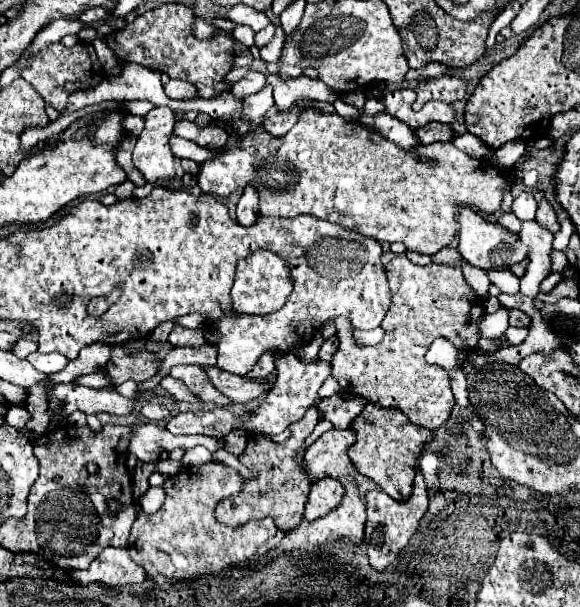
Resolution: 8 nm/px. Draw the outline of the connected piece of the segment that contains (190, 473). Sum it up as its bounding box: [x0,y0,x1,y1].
[128,461,278,579]

